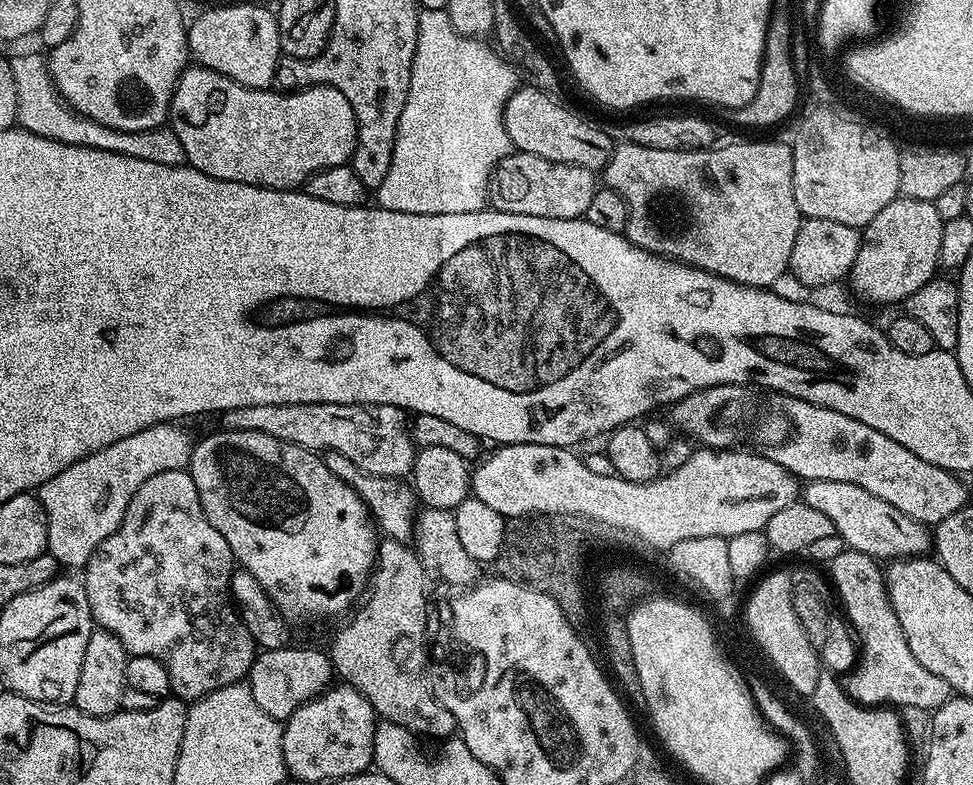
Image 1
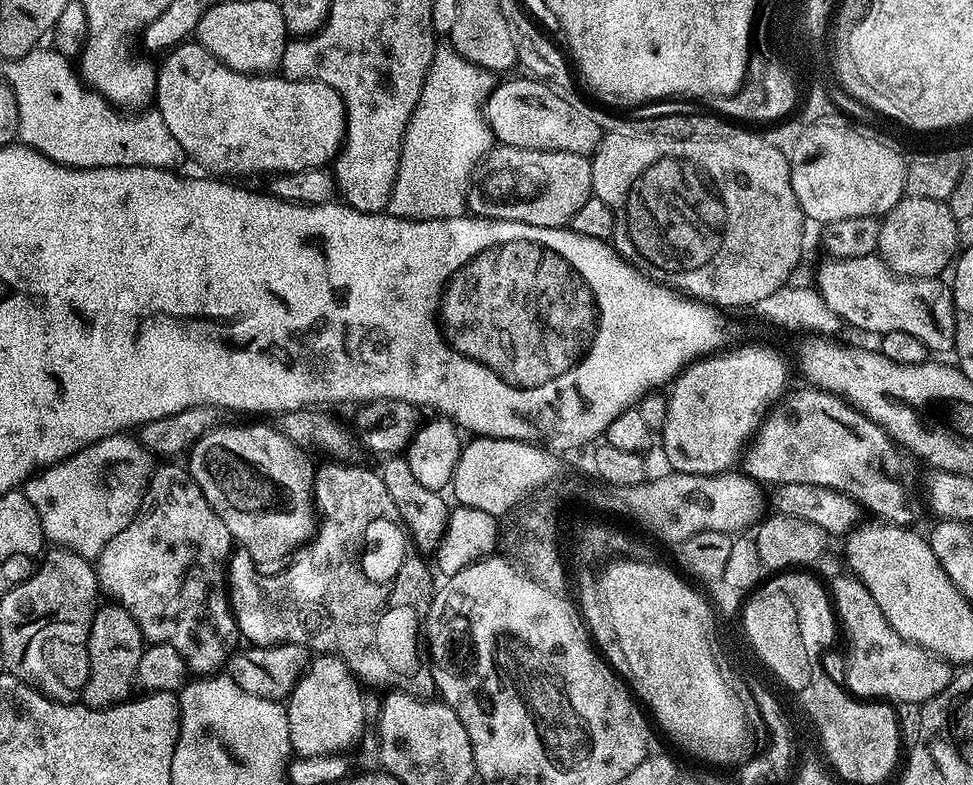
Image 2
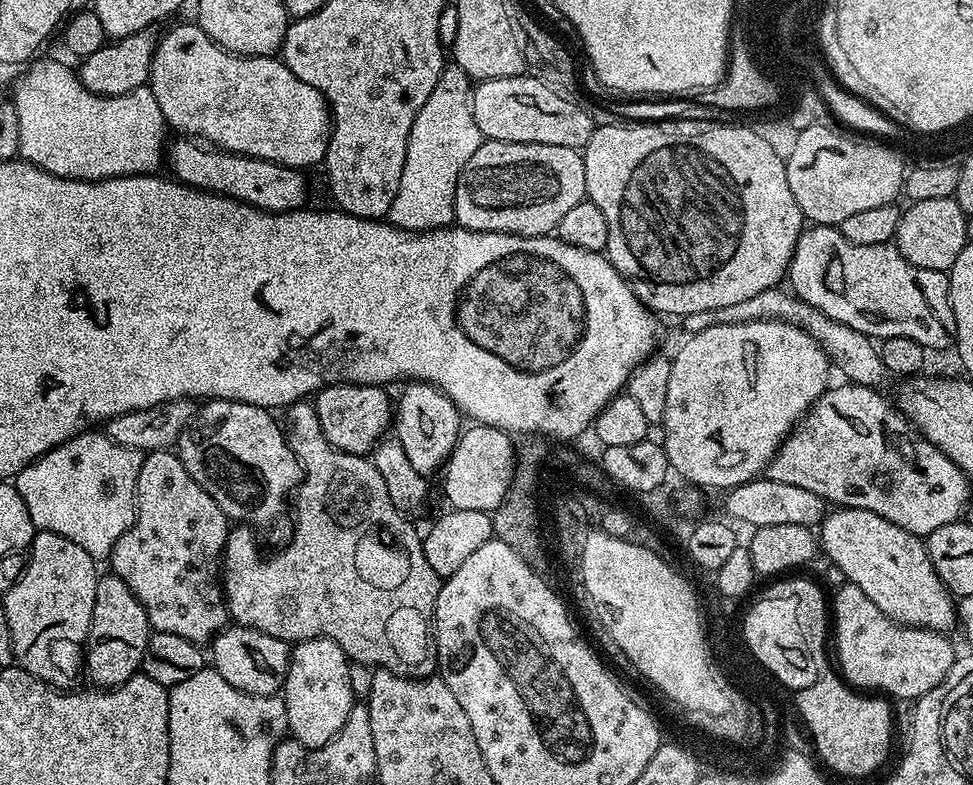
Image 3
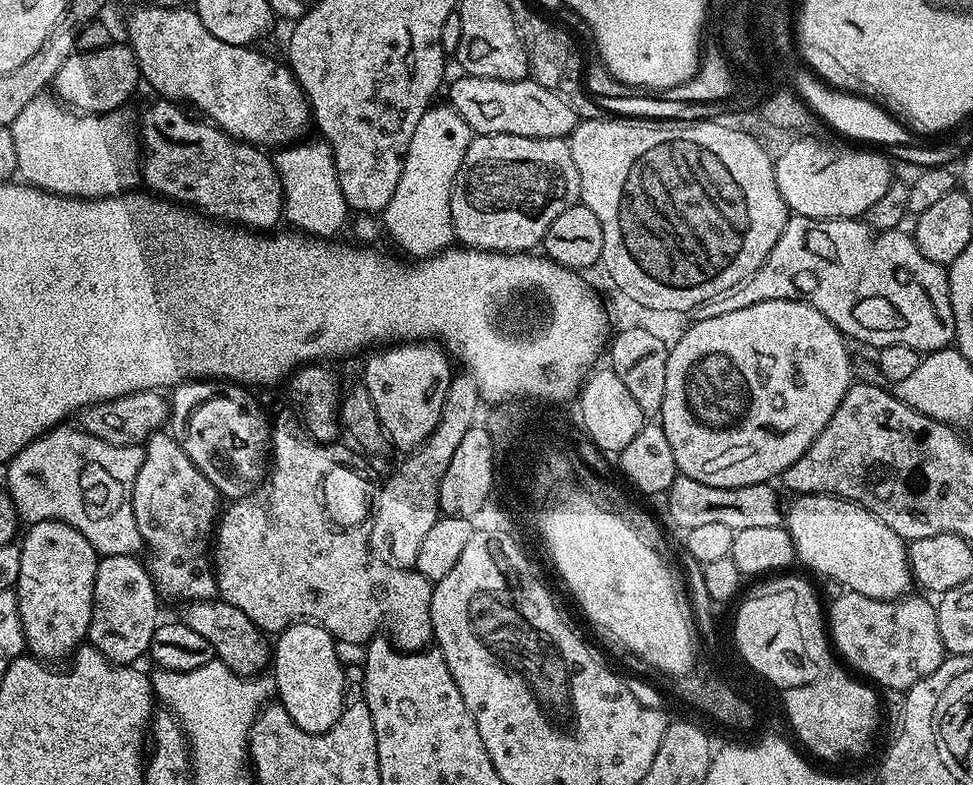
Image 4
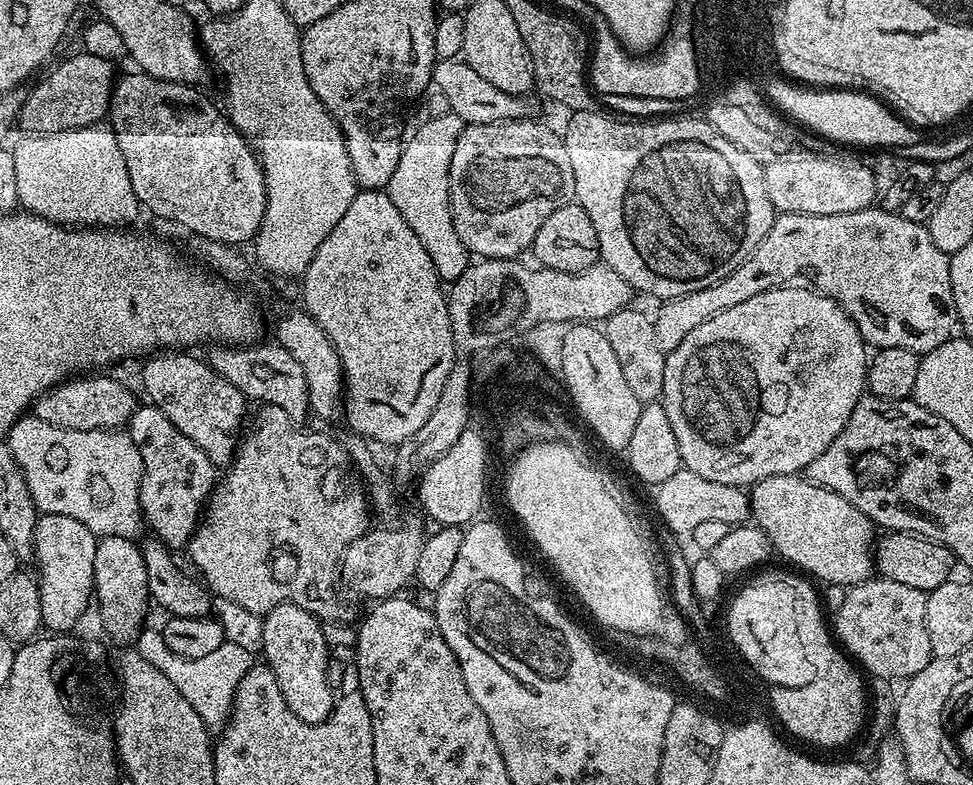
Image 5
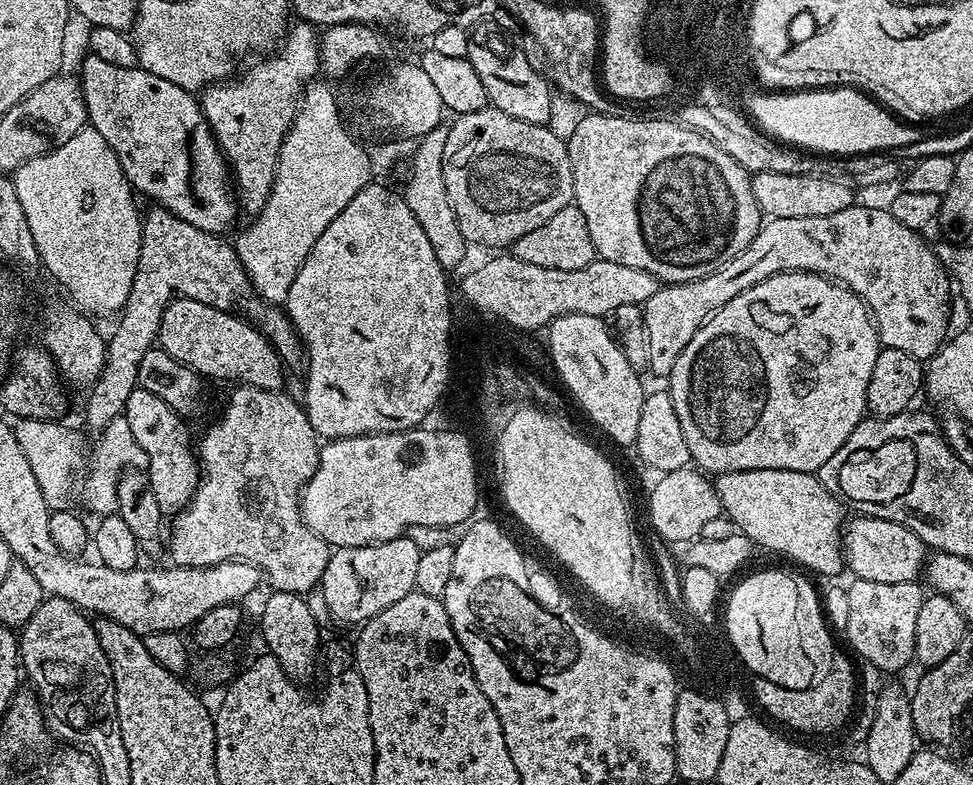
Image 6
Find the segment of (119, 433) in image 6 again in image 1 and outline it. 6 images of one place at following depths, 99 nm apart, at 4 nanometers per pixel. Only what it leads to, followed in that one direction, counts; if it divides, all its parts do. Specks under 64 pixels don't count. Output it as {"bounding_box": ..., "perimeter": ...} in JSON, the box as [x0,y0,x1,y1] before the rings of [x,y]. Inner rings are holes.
{"bounding_box":[38,422,194,570],"perimeter":[[[169,422],[167,424],[155,424],[146,430],[138,430],[138,434],[130,434],[130,438],[122,438],[122,442],[114,442],[110,446],[106,446],[102,450],[98,450],[94,454],[90,454],[86,458],[82,458],[78,462],[74,462],[74,466],[70,466],[66,470],[62,470],[62,474],[54,474],[54,478],[50,478],[50,482],[46,482],[38,490],[38,499],[44,508],[44,513],[48,519],[48,550],[47,555],[52,556],[57,565],[66,567],[68,570],[80,570],[87,564],[88,560],[94,554],[94,550],[98,550],[98,546],[102,542],[106,542],[106,538],[110,538],[110,534],[114,534],[114,530],[118,530],[118,526],[122,526],[122,518],[126,518],[126,506],[130,506],[130,502],[134,498],[134,494],[138,494],[138,486],[142,486],[142,482],[146,482],[146,478],[154,478],[154,474],[162,474],[166,470],[185,470],[191,465],[192,450],[194,447],[194,436],[191,436],[186,429],[180,428],[179,423]]]}

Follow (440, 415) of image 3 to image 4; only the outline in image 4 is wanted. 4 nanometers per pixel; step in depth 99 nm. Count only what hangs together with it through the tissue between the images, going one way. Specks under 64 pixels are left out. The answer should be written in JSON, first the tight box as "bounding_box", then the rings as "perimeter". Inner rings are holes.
{"bounding_box":[362,342,454,450],"perimeter":[[[400,342],[388,346],[385,352],[376,352],[364,364],[364,380],[362,387],[368,391],[368,397],[376,407],[378,418],[384,429],[388,431],[389,441],[403,450],[417,448],[426,437],[438,426],[438,418],[442,414],[442,402],[446,402],[446,390],[450,386],[454,369],[448,365],[450,356],[436,342]]]}

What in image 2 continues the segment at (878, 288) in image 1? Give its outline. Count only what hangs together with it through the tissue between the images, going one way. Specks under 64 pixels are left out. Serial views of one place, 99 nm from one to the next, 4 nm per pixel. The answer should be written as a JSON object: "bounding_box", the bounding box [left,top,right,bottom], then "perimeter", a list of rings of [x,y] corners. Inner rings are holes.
{"bounding_box":[876,195,957,280],"perimeter":[[[905,195],[880,220],[876,252],[885,267],[897,276],[910,280],[931,280],[939,277],[940,271],[948,263],[949,267],[957,255],[956,222],[945,201]]]}

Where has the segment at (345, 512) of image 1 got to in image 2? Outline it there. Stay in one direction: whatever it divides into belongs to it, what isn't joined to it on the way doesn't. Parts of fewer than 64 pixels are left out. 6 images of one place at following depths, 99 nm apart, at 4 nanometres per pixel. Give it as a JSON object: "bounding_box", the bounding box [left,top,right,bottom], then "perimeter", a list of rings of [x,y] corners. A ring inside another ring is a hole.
{"bounding_box":[186,423,318,565],"perimeter":[[[233,423],[231,426],[216,428],[210,434],[206,434],[196,444],[193,444],[187,453],[186,467],[190,475],[194,478],[194,482],[198,486],[198,490],[202,490],[202,494],[206,498],[206,502],[210,502],[210,510],[214,510],[214,514],[218,514],[218,518],[222,518],[222,523],[226,525],[226,530],[230,530],[233,541],[243,551],[250,554],[250,558],[255,560],[257,565],[272,564],[275,560],[287,561],[297,550],[305,547],[313,539],[314,533],[318,528],[318,507],[314,499],[314,464],[308,461],[309,453],[298,447],[294,442],[290,442],[290,438],[286,438],[280,433],[279,427],[268,424],[239,424]]]}

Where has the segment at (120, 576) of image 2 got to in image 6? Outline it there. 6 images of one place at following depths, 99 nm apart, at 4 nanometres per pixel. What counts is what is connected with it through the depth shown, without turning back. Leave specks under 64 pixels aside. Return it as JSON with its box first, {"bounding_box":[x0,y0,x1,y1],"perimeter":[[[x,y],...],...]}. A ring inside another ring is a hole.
{"bounding_box":[122,386,202,514],"perimeter":[[[137,386],[130,398],[126,398],[122,413],[126,422],[130,422],[130,430],[138,446],[146,450],[148,455],[148,481],[154,490],[154,498],[158,498],[160,511],[175,514],[191,502],[202,479],[202,469],[194,447],[194,436],[188,433],[185,417],[179,416],[158,394],[150,394],[150,390]]]}

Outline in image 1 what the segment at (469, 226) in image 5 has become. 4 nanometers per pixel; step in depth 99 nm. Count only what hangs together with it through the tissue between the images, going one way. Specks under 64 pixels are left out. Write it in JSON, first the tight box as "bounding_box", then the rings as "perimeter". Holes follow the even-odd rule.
{"bounding_box":[488,150,597,220],"perimeter":[[[512,150],[496,163],[496,169],[488,180],[488,204],[497,212],[578,220],[583,217],[586,206],[590,206],[590,198],[594,198],[597,187],[597,173],[582,166],[550,162],[538,158],[538,154]]]}

